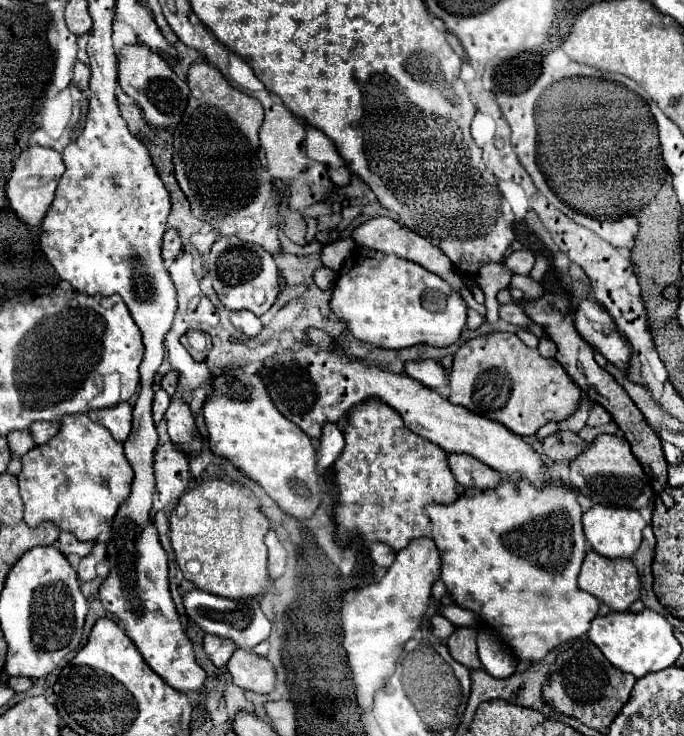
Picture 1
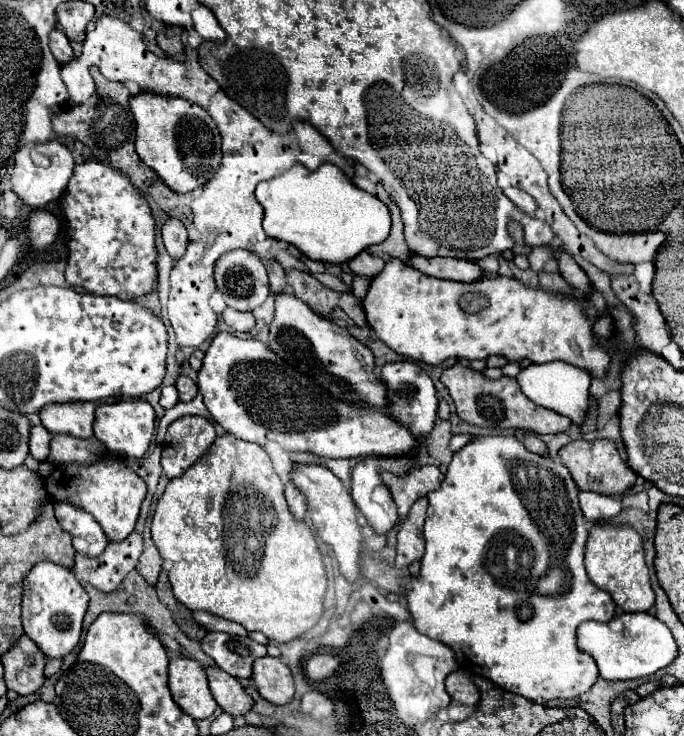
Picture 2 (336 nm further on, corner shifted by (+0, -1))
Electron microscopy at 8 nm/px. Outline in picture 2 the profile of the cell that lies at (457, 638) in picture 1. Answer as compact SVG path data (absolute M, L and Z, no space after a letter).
M454 670L452 674L448 674L446 692L452 696L452 700L456 700L460 704L468 704L468 706L478 704L478 700L480 700L478 686L472 682L470 674L464 670Z

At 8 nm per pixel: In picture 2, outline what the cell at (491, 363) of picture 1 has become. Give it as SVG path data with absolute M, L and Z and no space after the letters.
M456 362L456 366L450 366L442 372L440 380L448 388L456 404L456 414L470 424L476 424L482 428L494 428L494 430L520 428L520 430L530 430L536 434L566 432L572 426L572 420L568 420L566 416L560 416L558 412L548 412L548 408L540 408L532 404L524 396L524 392L520 392L516 378L502 376L496 380L490 380L482 372L464 366L464 362Z

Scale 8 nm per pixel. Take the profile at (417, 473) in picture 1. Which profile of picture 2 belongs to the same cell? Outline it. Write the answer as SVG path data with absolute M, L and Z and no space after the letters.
M412 466L406 472L406 476L396 476L392 472L380 472L380 478L392 492L392 498L396 500L398 516L402 522L418 498L440 488L444 476L438 470L438 466Z

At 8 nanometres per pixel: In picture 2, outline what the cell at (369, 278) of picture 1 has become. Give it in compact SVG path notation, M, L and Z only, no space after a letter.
M392 258L390 262L386 262L384 270L376 274L376 278L372 278L368 294L362 300L362 308L370 328L386 346L390 346L394 352L398 352L404 358L426 362L432 366L442 364L450 356L466 358L466 360L482 360L488 358L490 354L502 354L508 360L522 360L522 358L530 358L530 362L564 360L588 370L594 376L604 376L610 360L608 354L600 346L596 346L592 324L596 320L596 314L600 314L600 310L596 310L590 300L582 300L582 302L564 300L544 290L528 288L520 284L516 278L484 276L476 284L464 284L464 282L426 276L420 270L402 262L400 258Z

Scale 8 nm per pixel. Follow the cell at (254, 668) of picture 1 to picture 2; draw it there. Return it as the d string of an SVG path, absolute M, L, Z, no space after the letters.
M256 658L252 668L252 680L258 694L272 704L286 704L294 696L292 672L280 658Z

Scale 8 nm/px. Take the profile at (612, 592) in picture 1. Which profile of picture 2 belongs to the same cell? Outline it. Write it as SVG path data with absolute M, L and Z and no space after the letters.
M598 524L590 528L586 542L586 572L588 578L598 588L608 592L624 612L646 612L654 604L654 592L650 588L642 540L630 526Z

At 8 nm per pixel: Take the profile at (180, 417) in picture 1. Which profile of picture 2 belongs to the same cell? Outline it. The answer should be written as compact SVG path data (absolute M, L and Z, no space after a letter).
M182 416L168 426L162 450L162 468L168 478L182 476L216 440L212 422L202 416Z

